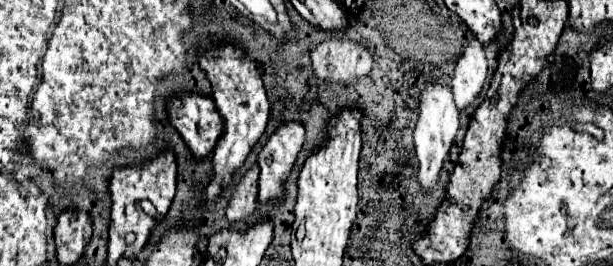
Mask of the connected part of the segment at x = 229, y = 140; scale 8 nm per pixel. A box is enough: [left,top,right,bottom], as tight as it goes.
[199,47,269,205]

